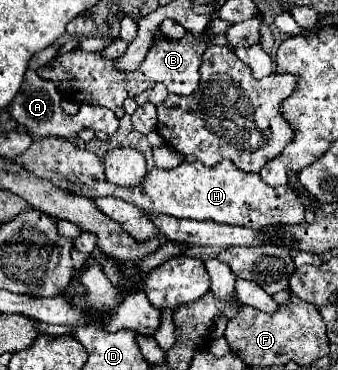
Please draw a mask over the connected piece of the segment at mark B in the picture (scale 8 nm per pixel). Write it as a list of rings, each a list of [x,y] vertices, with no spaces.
[[[186,34],[180,40],[170,40],[170,38],[160,38],[154,48],[148,50],[144,62],[140,68],[132,74],[118,72],[112,64],[114,60],[102,58],[96,52],[84,52],[84,50],[72,50],[68,54],[62,54],[56,58],[56,62],[40,68],[40,76],[46,80],[52,80],[62,94],[64,100],[72,100],[78,104],[98,104],[104,108],[110,108],[118,118],[124,116],[122,102],[126,98],[134,98],[144,90],[154,88],[154,84],[164,84],[168,92],[178,94],[178,96],[188,96],[196,92],[198,82],[200,82],[200,64],[202,64],[202,52],[210,44],[198,42],[194,34]]]

